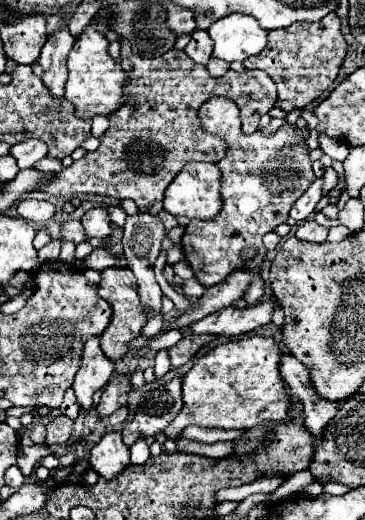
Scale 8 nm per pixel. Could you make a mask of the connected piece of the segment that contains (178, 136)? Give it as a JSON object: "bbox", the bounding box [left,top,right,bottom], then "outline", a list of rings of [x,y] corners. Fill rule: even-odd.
{"bbox":[41,40,277,214],"outline":[[[121,40],[121,66],[125,72],[135,72],[133,80],[127,84],[129,104],[109,118],[111,126],[101,136],[101,146],[95,152],[87,152],[69,168],[63,168],[59,174],[53,174],[51,182],[47,182],[41,192],[57,198],[105,194],[117,200],[133,200],[139,210],[159,214],[163,210],[167,186],[187,162],[217,164],[227,150],[221,138],[201,128],[197,112],[203,102],[217,94],[227,96],[241,110],[241,130],[253,134],[259,130],[259,118],[273,108],[277,98],[275,82],[263,70],[247,70],[243,74],[229,70],[225,76],[213,78],[205,66],[187,58],[183,50],[169,50],[159,58],[141,58],[133,54],[127,40]]]}

